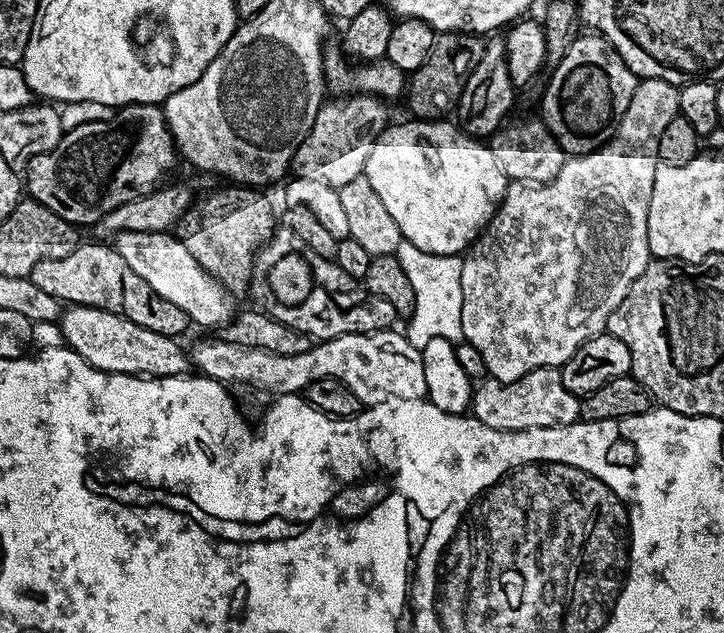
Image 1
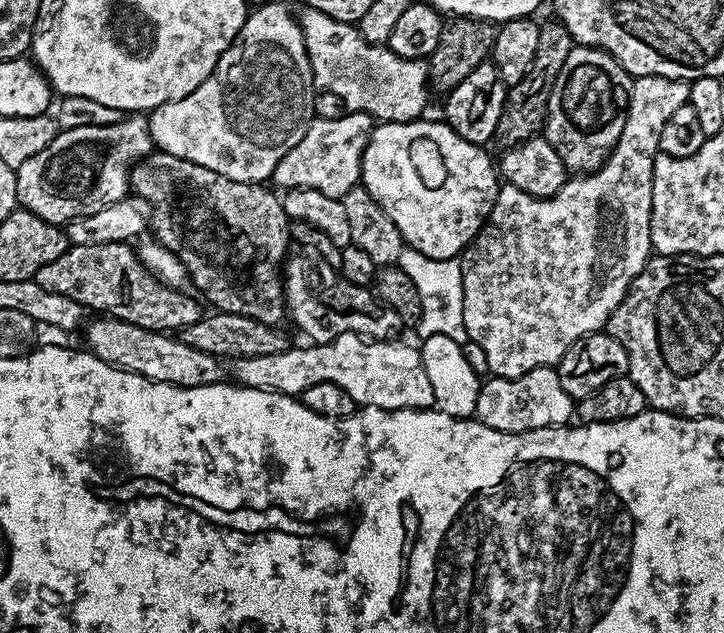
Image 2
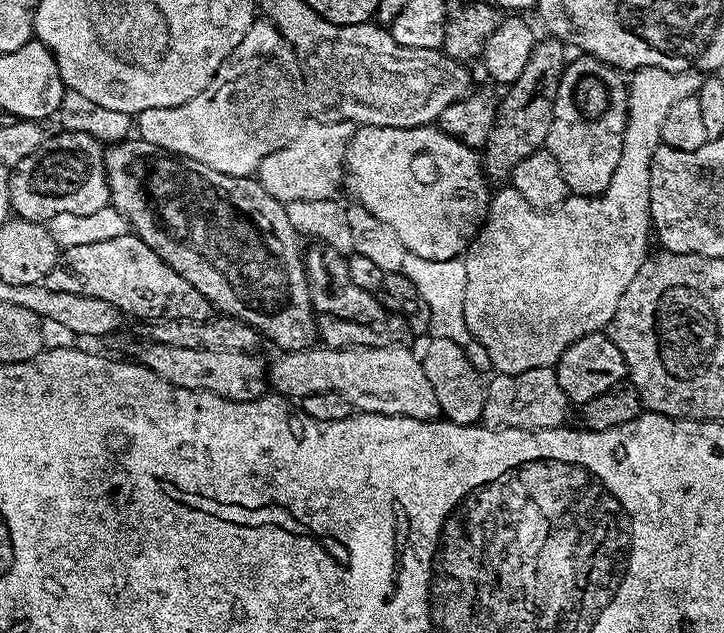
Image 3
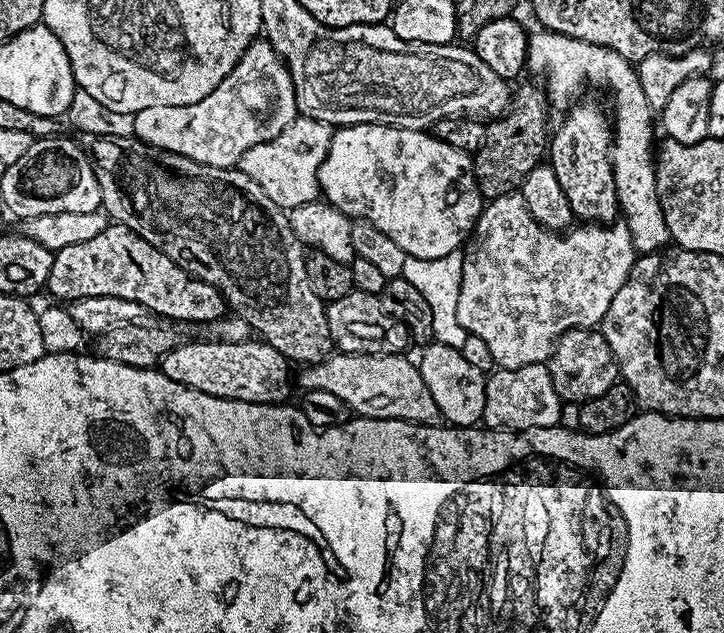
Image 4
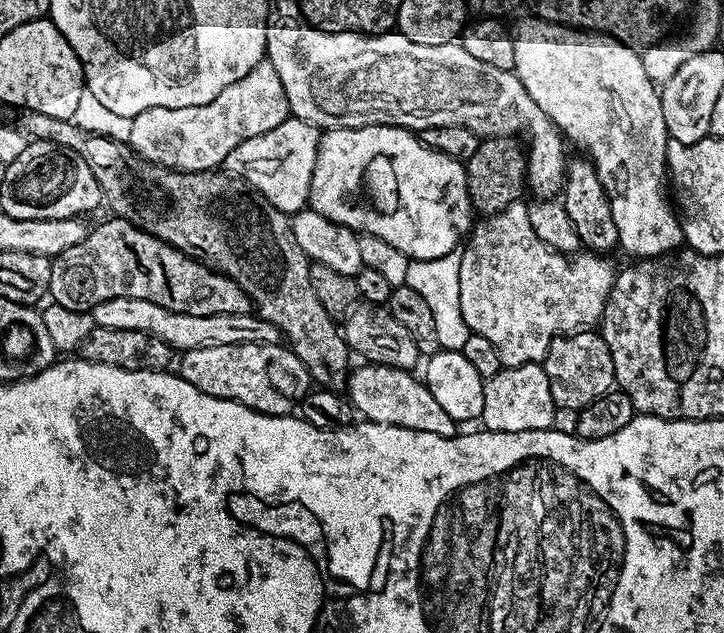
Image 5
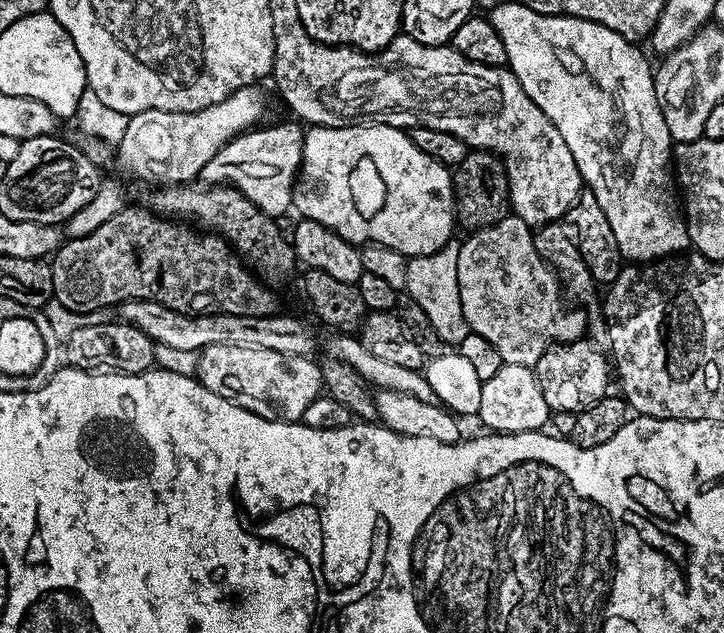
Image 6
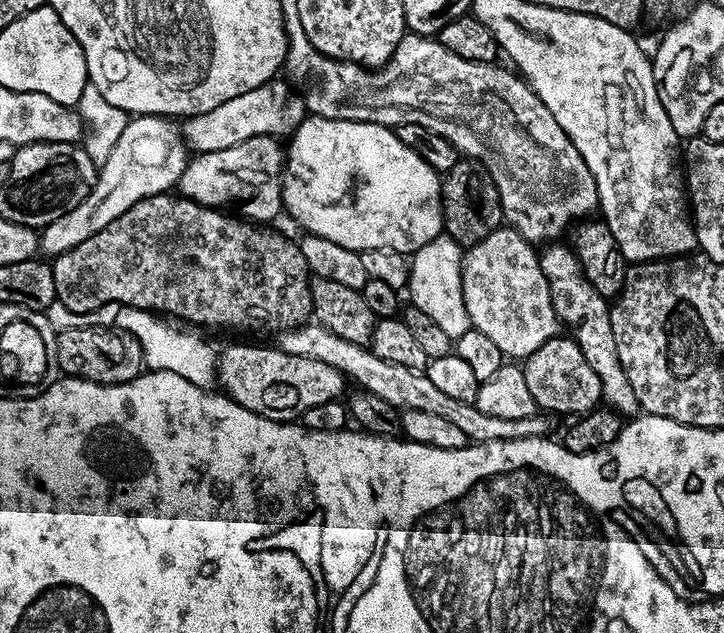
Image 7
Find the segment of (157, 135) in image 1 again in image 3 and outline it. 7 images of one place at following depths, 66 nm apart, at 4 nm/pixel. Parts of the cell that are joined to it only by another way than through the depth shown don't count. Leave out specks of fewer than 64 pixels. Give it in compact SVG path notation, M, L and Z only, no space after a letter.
M60 130L57 133L57 136L49 135L44 145L30 154L30 158L22 158L22 162L11 169L10 202L13 213L21 220L47 222L54 218L54 214L94 214L94 210L109 207L108 179L104 173L105 149L101 141L81 132Z

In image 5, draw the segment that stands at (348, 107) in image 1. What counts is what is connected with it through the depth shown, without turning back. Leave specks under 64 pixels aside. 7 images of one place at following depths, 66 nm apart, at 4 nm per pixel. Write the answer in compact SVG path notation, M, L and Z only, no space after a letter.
M289 118L274 126L274 130L266 130L266 134L258 134L258 138L246 138L246 142L234 146L234 150L226 154L222 168L229 176L245 180L278 211L285 214L303 212L308 202L310 178L320 137L321 133L313 124Z

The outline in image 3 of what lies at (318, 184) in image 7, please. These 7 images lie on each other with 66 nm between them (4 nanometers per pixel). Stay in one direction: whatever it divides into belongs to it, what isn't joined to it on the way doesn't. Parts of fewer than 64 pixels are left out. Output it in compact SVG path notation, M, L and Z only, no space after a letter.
M360 126L348 145L346 192L374 218L394 226L409 253L422 258L452 262L463 253L488 214L488 187L481 157L436 126Z

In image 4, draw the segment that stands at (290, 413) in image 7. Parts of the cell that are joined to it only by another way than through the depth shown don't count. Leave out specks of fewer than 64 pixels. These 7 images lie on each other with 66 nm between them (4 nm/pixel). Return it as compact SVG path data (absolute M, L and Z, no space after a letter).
M211 338L196 340L193 344L177 344L166 358L162 358L159 371L179 384L190 386L202 394L217 396L223 400L237 400L251 404L283 404L292 392L288 381L290 361L274 346L265 344L259 338L249 338L242 342L217 342Z

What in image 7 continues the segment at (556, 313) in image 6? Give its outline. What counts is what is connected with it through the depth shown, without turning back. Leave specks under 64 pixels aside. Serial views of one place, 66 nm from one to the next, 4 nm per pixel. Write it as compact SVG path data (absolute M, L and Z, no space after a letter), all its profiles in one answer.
M502 226L498 230L494 230L494 234L486 234L486 238L482 238L482 242L471 245L463 253L463 268L461 270L462 290L465 294L466 313L469 314L469 322L473 329L486 334L498 346L504 358L511 358L513 361L523 361L524 357L534 354L534 350L538 350L538 346L542 346L542 342L554 339L561 331L562 322L554 314L554 302L550 302L550 286L546 282L546 278L542 274L542 266L537 249L522 234L518 234L516 229L511 226Z

